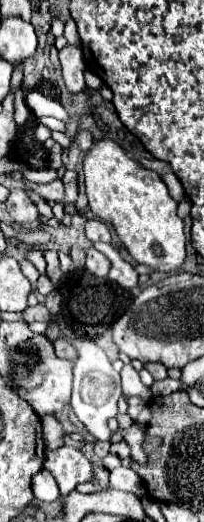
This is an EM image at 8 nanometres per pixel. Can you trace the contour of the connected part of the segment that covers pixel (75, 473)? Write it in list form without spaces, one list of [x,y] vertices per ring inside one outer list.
[[[59,447],[59,449],[47,449],[43,469],[47,469],[57,485],[61,495],[71,493],[79,483],[93,481],[93,469],[91,461],[75,447]]]

